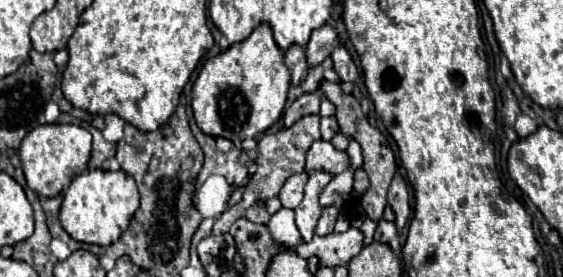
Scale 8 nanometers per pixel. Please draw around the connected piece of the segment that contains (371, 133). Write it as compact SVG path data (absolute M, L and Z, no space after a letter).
M322 82L322 92L326 98L330 98L334 104L336 104L336 120L340 124L340 130L344 136L354 136L360 146L362 146L362 154L364 154L364 170L366 174L370 174L370 188L361 197L360 205L366 213L368 218L372 220L382 220L384 208L386 208L387 201L387 191L388 186L390 186L390 180L396 172L396 158L394 158L394 152L388 144L388 140L382 136L382 132L378 128L374 128L368 118L364 116L362 108L360 108L360 102L352 96L352 94L344 94L340 84L332 84L332 82Z

